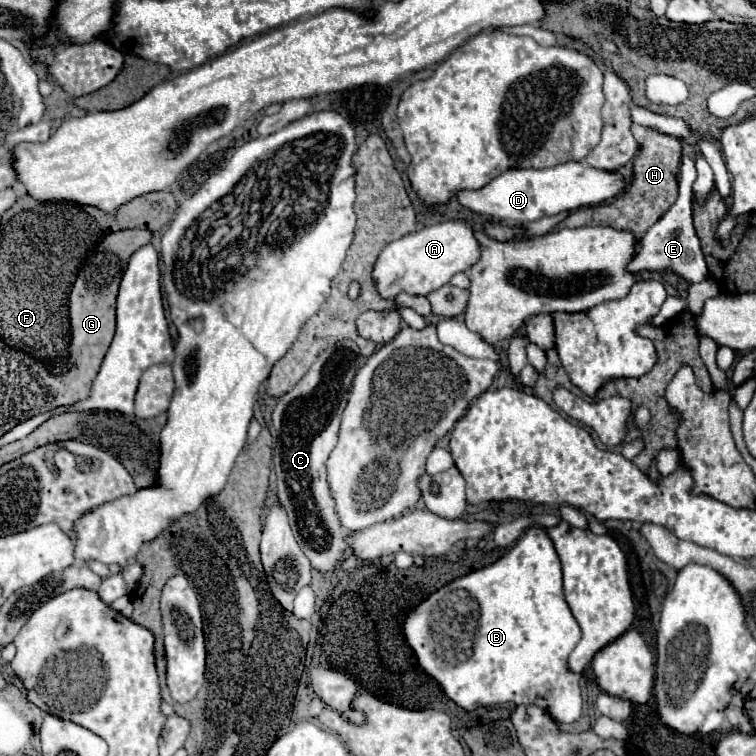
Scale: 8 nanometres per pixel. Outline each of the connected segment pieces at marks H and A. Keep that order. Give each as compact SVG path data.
M632 124L632 134L640 144L640 154L634 158L634 182L628 186L628 190L622 196L618 196L614 202L606 202L602 206L586 206L570 212L570 216L564 222L560 222L554 230L610 224L614 228L634 230L634 234L642 238L642 234L654 222L658 222L658 218L676 202L678 196L676 170L682 156L680 142L668 134L662 134L654 128L646 128L640 124Z
M444 220L390 242L378 256L372 274L378 292L384 298L396 298L398 292L426 296L428 292L448 284L454 274L470 270L478 258L480 242L474 236L474 226L468 220Z

